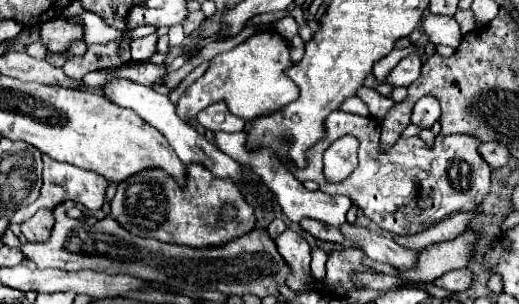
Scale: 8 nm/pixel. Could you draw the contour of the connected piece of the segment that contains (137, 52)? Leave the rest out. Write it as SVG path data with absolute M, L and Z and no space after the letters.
M156 33L132 41L132 43L130 43L132 59L136 59L136 61L146 61L146 59L150 59L150 57L156 53L156 41L158 41L158 35L156 35Z

